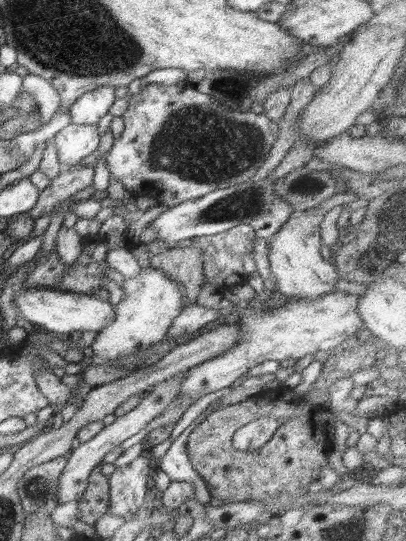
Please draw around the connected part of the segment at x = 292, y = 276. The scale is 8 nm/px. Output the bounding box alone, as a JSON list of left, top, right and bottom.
[268,191,360,301]

